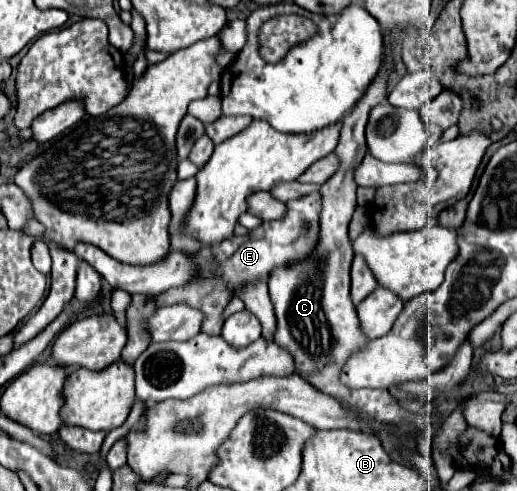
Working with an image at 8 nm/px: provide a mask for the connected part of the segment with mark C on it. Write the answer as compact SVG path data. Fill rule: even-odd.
M383 60L383 70L379 70L379 78L367 86L367 94L363 100L355 104L355 110L343 118L343 130L339 144L335 148L335 156L339 158L339 170L327 180L327 184L321 186L321 212L319 212L319 246L317 254L311 254L307 262L299 262L299 266L279 266L275 274L271 274L269 280L269 296L275 308L277 318L277 330L275 330L275 342L287 348L295 364L301 372L301 376L319 388L321 392L339 398L345 406L353 408L361 416L371 416L381 422L403 422L413 420L419 428L427 426L427 416L411 416L399 404L391 398L387 390L349 390L339 382L339 370L347 362L349 354L361 350L367 344L367 338L363 336L357 320L357 310L349 296L349 270L353 260L353 246L347 234L349 220L355 210L355 180L353 172L361 164L363 156L367 154L367 142L365 142L365 124L369 118L369 110L387 98L387 84L391 76L391 60Z

